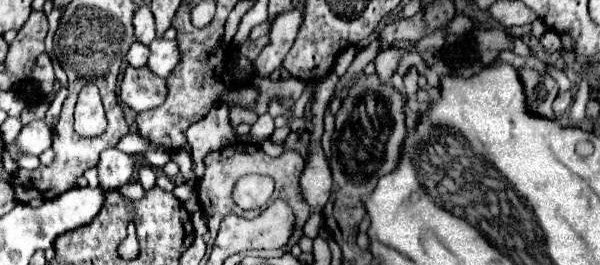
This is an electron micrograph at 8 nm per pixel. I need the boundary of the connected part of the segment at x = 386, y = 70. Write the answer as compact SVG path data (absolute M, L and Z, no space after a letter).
M388 48L381 50L376 56L376 73L380 75L380 79L384 79L384 83L390 83L392 75L396 73L398 65L400 65L400 49Z

